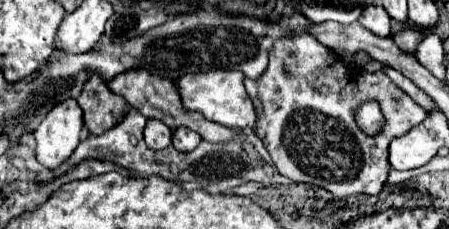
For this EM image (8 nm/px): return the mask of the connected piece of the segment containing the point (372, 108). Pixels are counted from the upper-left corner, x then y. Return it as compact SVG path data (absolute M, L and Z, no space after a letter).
M365 102L359 110L357 110L357 122L359 128L367 134L377 134L379 126L383 126L383 114L379 110L377 102Z

